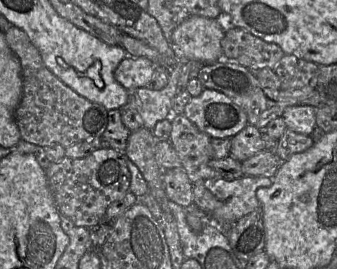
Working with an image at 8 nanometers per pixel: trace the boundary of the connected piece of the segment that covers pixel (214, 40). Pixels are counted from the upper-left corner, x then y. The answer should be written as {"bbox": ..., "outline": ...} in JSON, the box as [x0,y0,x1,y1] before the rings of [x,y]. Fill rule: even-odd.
{"bbox":[172,16,225,64],"outline":[[[189,16],[172,34],[172,49],[177,58],[184,57],[189,60],[199,61],[203,64],[213,64],[223,57],[222,40],[225,30],[216,19],[201,16]]]}

